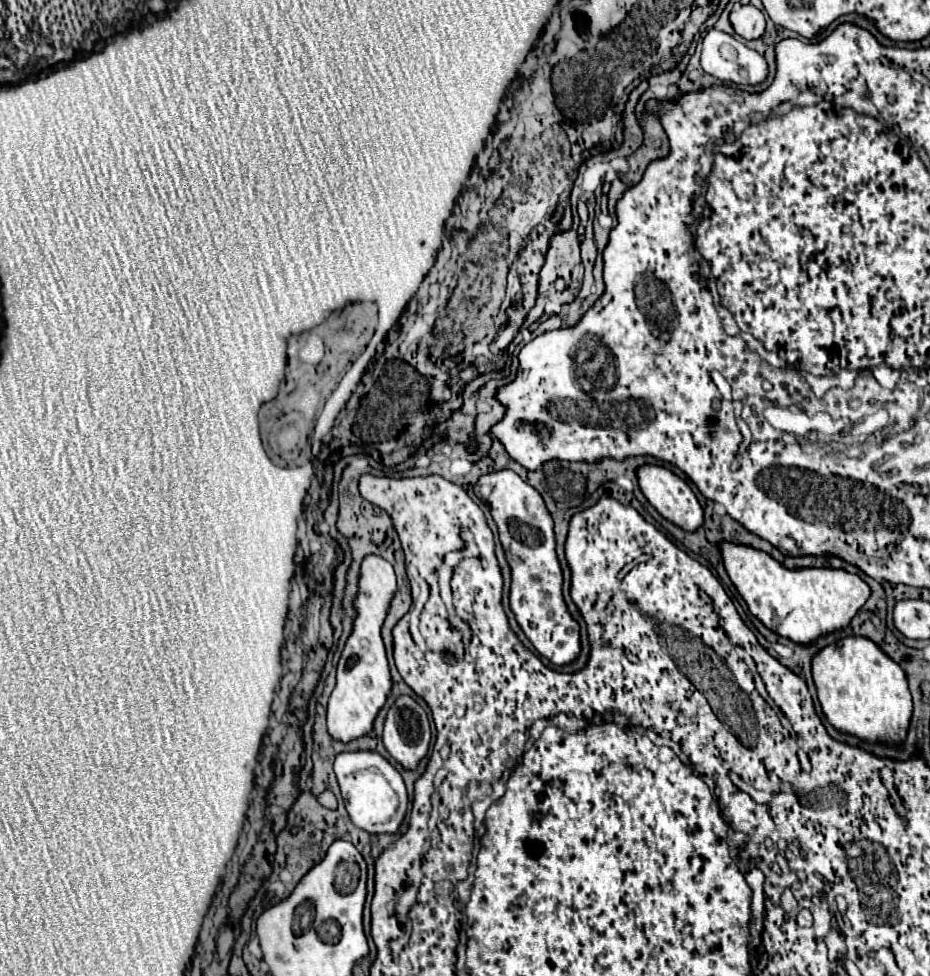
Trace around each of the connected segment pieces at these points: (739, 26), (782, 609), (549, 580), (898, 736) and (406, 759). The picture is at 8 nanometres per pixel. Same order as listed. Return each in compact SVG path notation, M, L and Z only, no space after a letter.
M736 5L730 15L730 21L734 31L742 39L760 39L766 29L764 15L754 5Z
M724 543L724 547L720 547L720 551L722 551L722 557L724 557L724 567L726 567L734 587L738 589L738 593L746 601L750 613L756 619L760 619L776 635L786 637L786 639L800 643L800 645L812 645L820 637L848 627L852 617L858 613L858 609L870 597L868 585L858 575L852 575L844 569L800 569L800 571L792 571L792 569L786 569L780 563L776 563L770 555L764 555L764 551L756 551L752 547L732 547L732 543Z
M510 469L480 477L474 493L488 503L490 513L500 529L500 541L512 569L510 607L518 625L532 641L536 651L552 665L564 667L580 655L580 625L572 619L562 595L562 567L556 555L554 521L542 495Z
M844 637L836 645L824 647L812 659L814 685L818 689L818 701L824 717L840 733L850 733L864 743L884 743L904 747L904 739L910 729L912 719L912 695L908 689L906 675L898 663L880 651L880 647L864 637Z
M408 695L396 699L394 705L388 711L386 725L384 725L384 735L382 735L386 751L390 753L390 757L396 759L402 765L402 769L414 771L418 767L418 763L428 755L430 737L432 737L432 731L430 731L430 723L428 723L426 711Z

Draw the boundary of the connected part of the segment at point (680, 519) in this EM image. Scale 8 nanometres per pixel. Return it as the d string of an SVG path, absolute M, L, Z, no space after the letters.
M644 465L638 469L638 483L640 483L642 493L650 501L650 505L670 523L682 527L684 531L696 531L704 523L704 511L696 499L694 491L680 477L676 477L672 471L658 467L658 465Z

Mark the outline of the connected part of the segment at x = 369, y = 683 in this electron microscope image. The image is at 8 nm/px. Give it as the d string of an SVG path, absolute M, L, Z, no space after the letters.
M368 555L362 563L360 593L356 599L358 617L354 621L354 631L348 637L338 663L336 687L328 699L328 733L334 741L350 743L358 737L368 735L374 727L378 711L384 707L392 691L392 675L380 629L388 615L388 607L394 595L396 595L396 573L392 565L378 555Z

